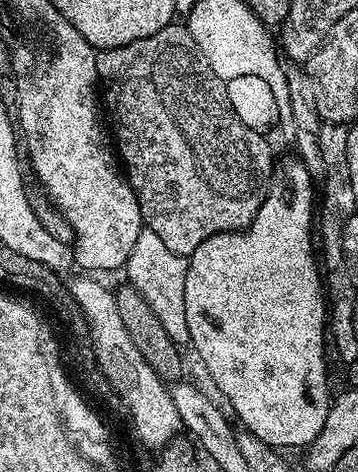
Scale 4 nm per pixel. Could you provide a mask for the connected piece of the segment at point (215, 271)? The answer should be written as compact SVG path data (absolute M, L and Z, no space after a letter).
M297 171L288 181L288 201L279 201L275 195L269 196L262 203L256 217L245 229L236 233L219 233L208 237L188 258L186 271L186 324L190 327L190 345L196 348L200 361L206 372L212 376L216 389L228 400L227 408L234 414L235 420L241 421L243 428L252 433L262 443L272 446L277 451L296 449L311 445L312 440L322 431L326 423L330 396L328 397L328 365L324 362L324 345L326 349L326 289L322 284L322 269L318 257L312 254L312 233L314 237L314 213L312 217L313 178L303 171Z

